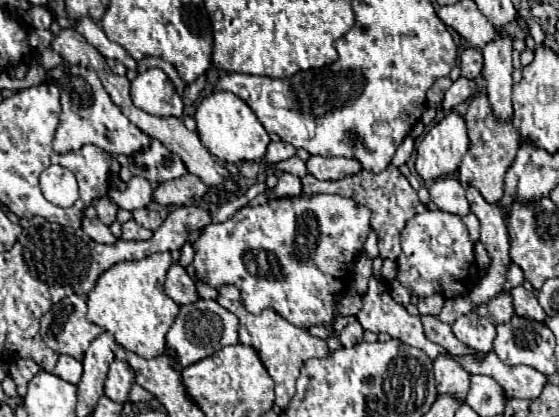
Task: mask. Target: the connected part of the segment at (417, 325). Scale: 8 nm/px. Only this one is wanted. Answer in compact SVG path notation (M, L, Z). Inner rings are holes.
M371 275L371 279L369 279L369 289L367 289L367 293L363 295L363 307L361 307L361 311L357 313L357 319L359 319L359 323L363 325L363 329L369 329L369 331L373 331L373 333L389 333L393 339L399 339L399 341L403 341L405 345L413 345L413 347L423 349L431 359L435 359L439 353L445 351L441 345L435 345L433 341L425 339L421 319L409 315L407 309L405 309L403 305L399 305L399 303L391 297L387 281L383 281L383 279L375 277L375 275Z

